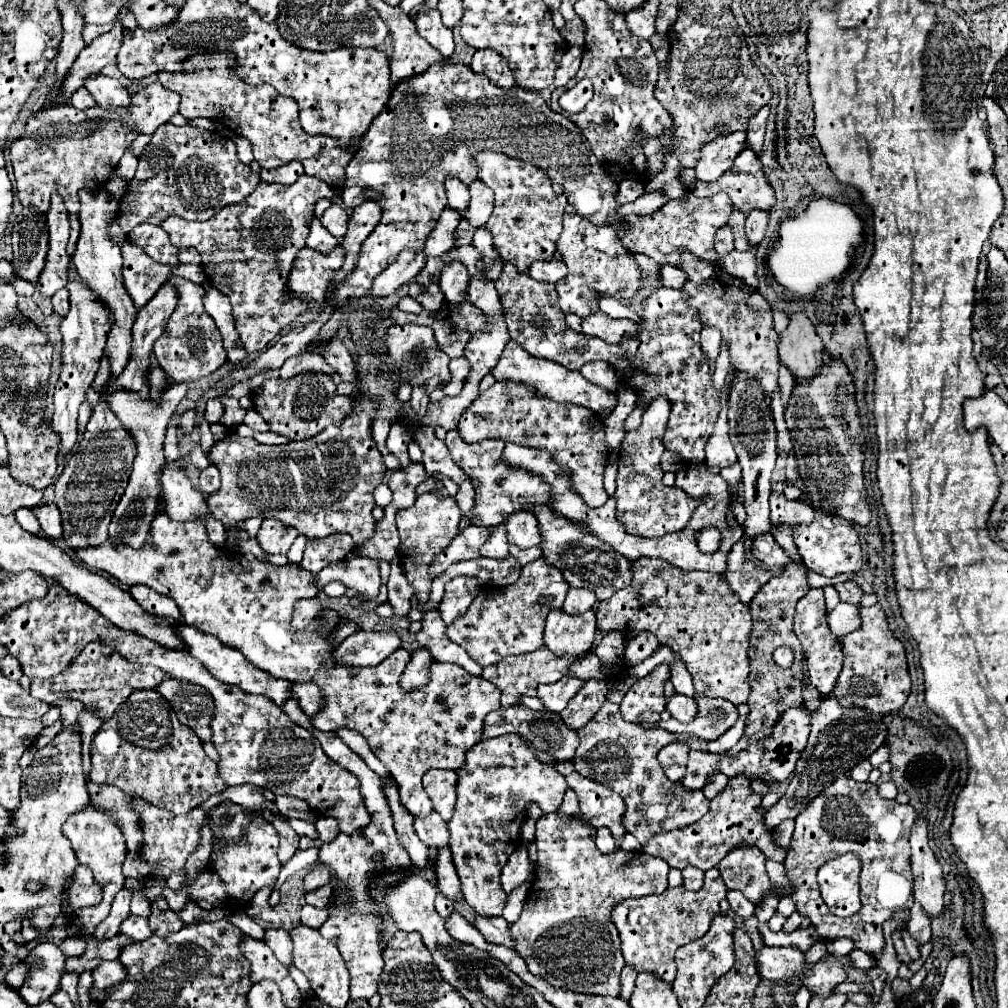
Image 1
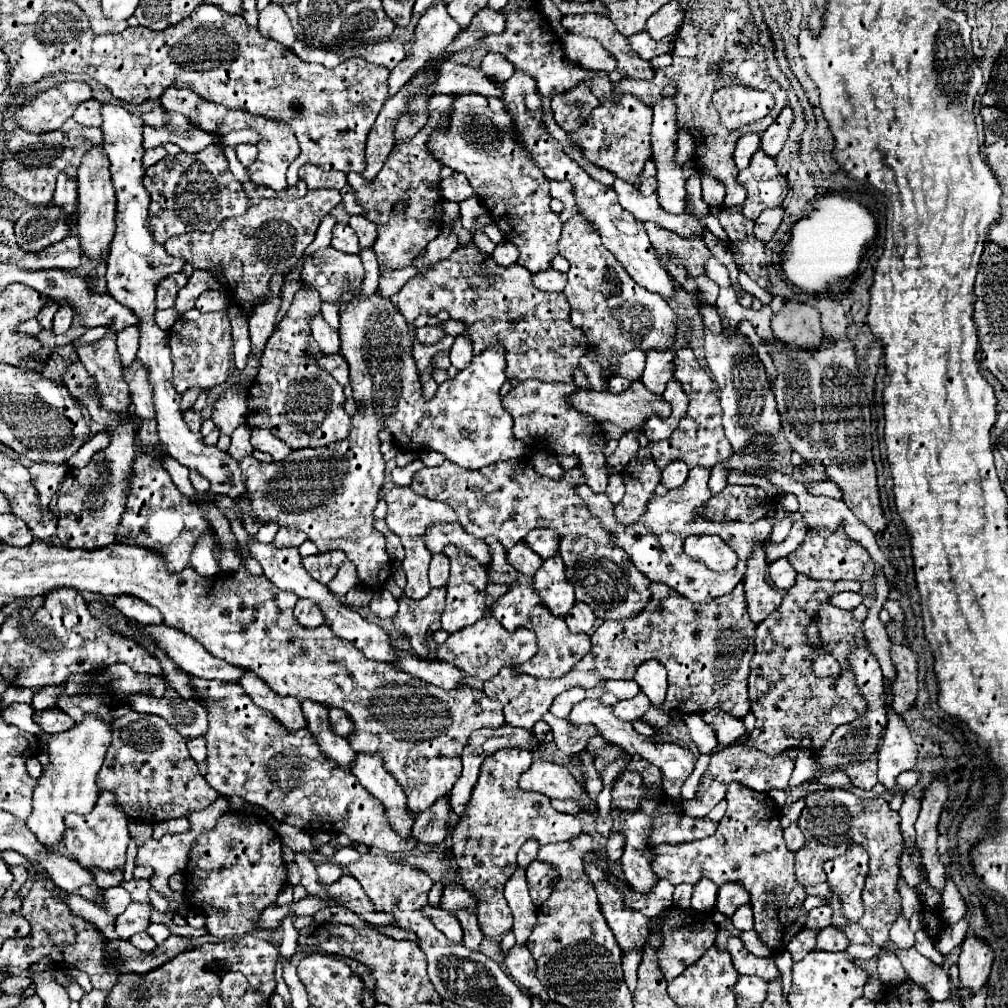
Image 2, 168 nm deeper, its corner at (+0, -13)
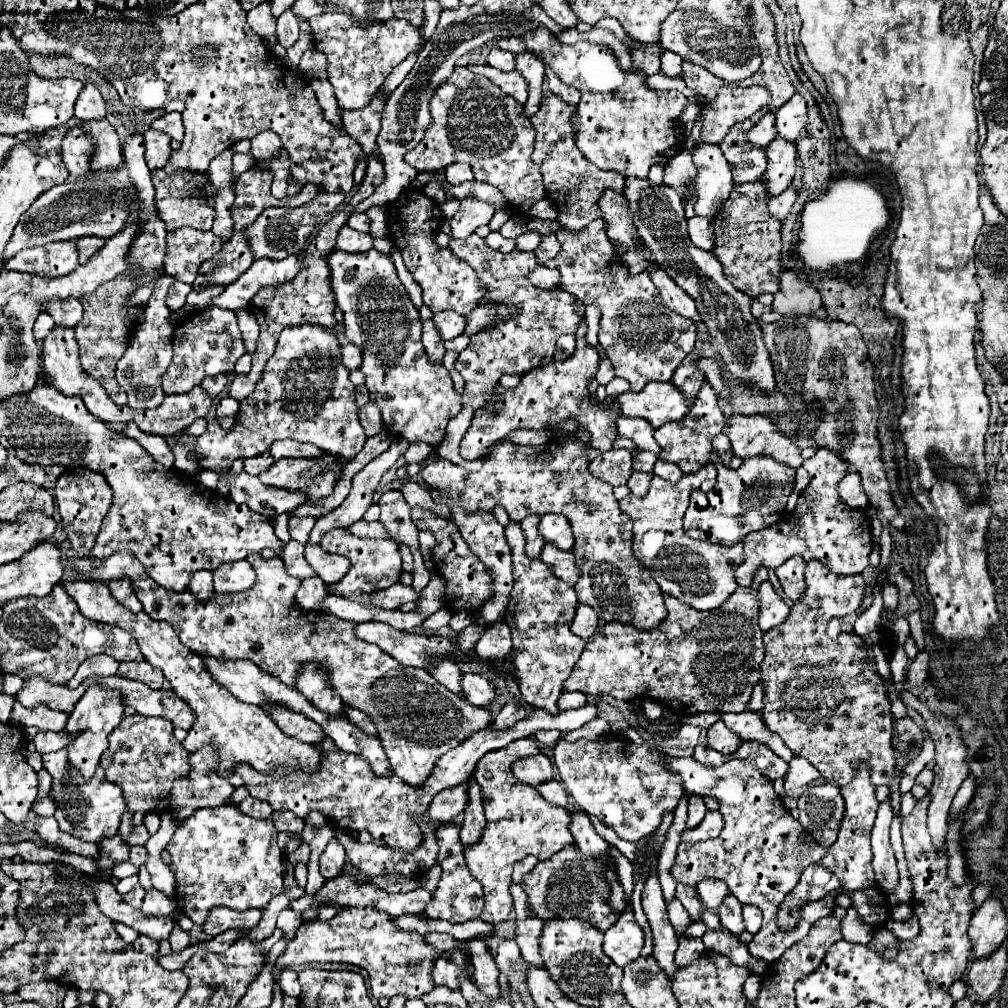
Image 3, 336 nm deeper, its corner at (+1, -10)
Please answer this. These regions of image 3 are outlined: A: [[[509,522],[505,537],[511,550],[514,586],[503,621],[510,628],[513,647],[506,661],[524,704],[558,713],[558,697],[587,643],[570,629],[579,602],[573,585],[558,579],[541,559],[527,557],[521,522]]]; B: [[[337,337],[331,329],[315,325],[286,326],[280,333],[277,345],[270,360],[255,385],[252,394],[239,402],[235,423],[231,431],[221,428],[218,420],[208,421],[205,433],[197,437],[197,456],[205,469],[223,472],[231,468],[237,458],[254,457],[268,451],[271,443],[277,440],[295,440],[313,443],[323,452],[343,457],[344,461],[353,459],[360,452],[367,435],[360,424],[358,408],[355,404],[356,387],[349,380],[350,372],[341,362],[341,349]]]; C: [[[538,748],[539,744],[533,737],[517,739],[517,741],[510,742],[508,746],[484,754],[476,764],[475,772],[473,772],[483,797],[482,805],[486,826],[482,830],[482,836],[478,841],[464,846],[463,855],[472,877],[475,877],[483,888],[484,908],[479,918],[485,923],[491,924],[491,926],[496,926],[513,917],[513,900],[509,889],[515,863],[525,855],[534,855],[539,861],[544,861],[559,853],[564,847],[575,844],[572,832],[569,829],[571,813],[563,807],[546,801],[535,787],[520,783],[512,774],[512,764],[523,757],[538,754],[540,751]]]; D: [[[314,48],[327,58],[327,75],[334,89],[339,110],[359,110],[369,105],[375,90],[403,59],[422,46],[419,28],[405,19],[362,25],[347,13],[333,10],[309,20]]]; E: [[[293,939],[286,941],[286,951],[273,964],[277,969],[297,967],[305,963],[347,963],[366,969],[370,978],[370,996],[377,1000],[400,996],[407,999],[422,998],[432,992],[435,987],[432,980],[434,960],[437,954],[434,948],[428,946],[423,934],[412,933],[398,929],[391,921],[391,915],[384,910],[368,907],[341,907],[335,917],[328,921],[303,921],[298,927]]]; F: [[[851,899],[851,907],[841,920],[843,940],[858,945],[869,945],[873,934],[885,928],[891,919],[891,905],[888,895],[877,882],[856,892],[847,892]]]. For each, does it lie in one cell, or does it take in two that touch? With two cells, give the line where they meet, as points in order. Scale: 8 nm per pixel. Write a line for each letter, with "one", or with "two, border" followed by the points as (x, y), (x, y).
A: one
B: one
C: one
D: one
E: one
F: two, border (851, 905), (857, 913), (857, 917), (874, 932)

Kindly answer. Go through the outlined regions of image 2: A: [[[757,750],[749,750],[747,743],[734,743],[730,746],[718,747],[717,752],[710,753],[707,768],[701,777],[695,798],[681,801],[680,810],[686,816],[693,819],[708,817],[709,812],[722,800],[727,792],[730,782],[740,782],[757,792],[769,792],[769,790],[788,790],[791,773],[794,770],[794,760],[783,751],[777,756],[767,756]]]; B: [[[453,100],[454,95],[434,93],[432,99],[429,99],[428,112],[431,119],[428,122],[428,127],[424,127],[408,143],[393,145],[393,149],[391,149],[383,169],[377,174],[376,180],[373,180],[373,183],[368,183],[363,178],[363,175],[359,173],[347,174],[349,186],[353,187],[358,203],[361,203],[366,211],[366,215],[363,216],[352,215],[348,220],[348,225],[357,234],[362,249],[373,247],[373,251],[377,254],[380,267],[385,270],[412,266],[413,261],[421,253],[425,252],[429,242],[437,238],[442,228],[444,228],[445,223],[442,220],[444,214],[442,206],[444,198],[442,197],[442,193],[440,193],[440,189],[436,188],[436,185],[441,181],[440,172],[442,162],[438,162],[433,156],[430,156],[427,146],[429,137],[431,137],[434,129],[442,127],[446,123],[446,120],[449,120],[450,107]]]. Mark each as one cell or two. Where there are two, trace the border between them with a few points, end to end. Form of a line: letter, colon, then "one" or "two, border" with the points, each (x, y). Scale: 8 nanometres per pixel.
A: one
B: two, border (365, 217), (377, 229), (373, 246)

